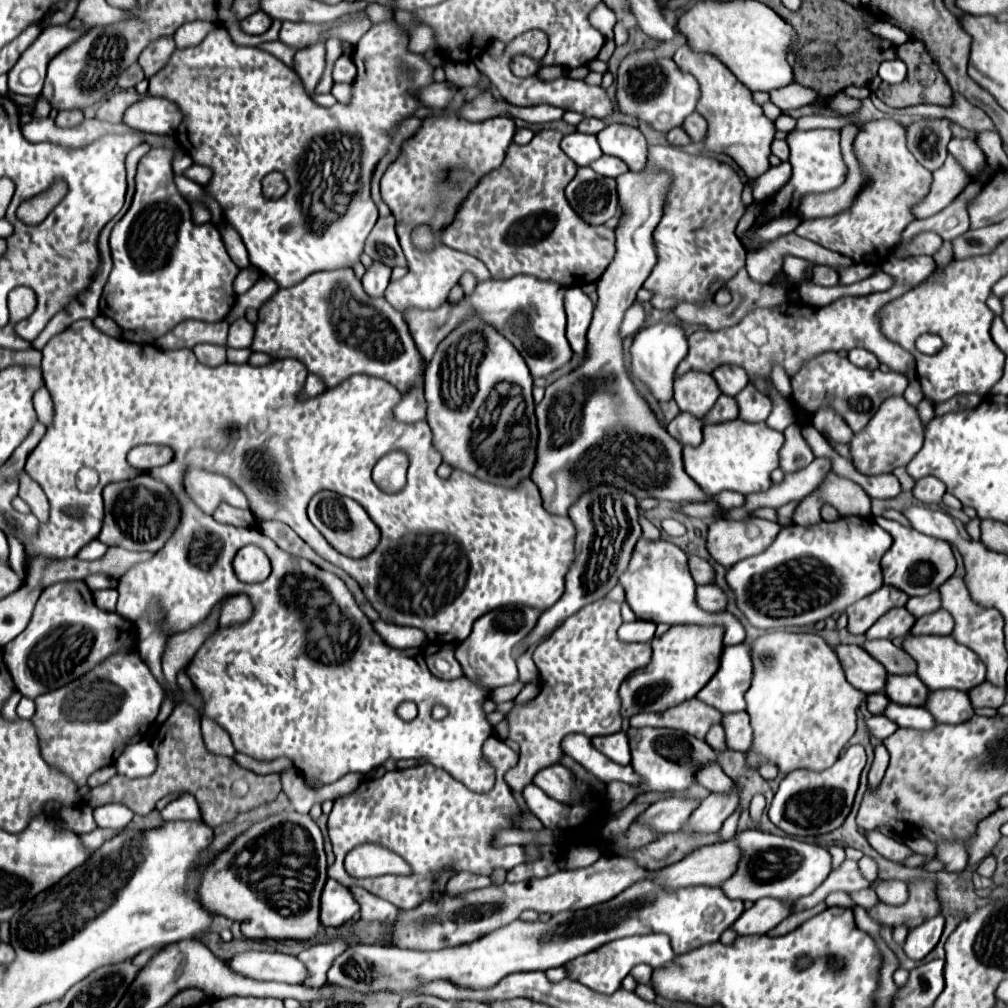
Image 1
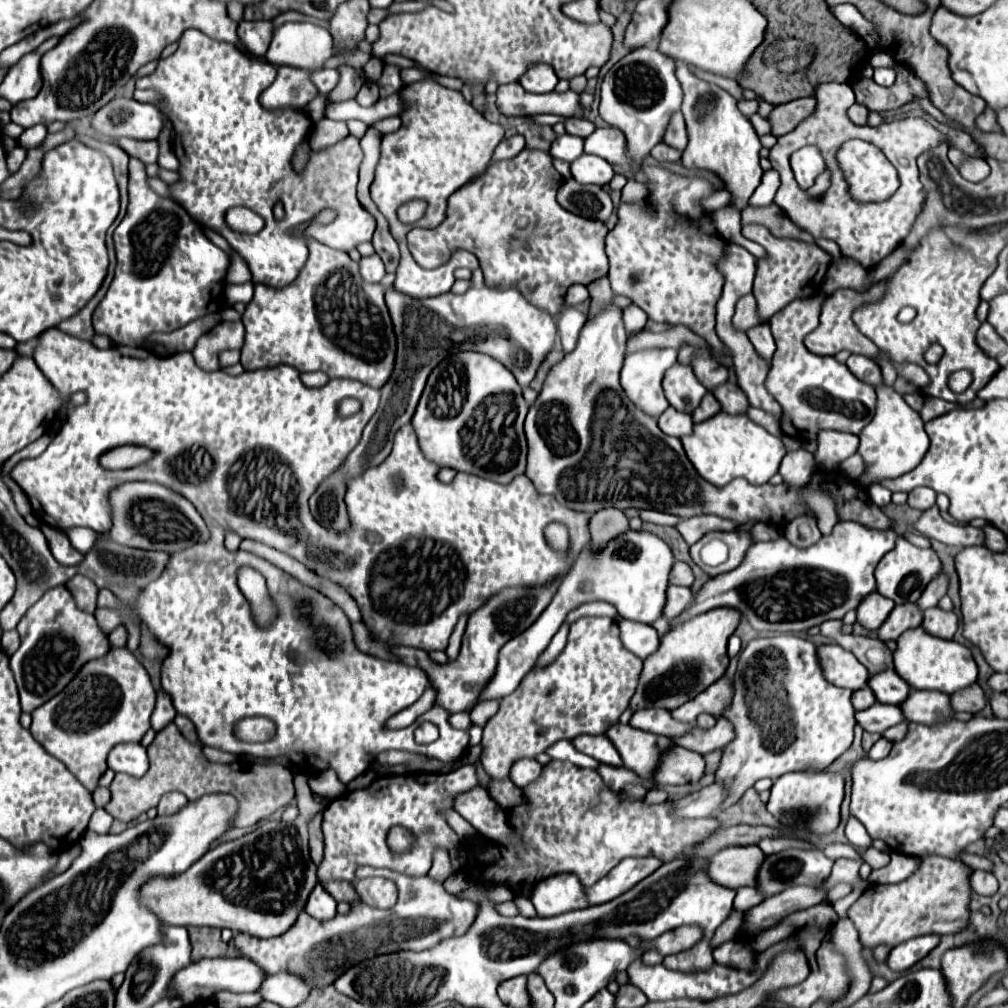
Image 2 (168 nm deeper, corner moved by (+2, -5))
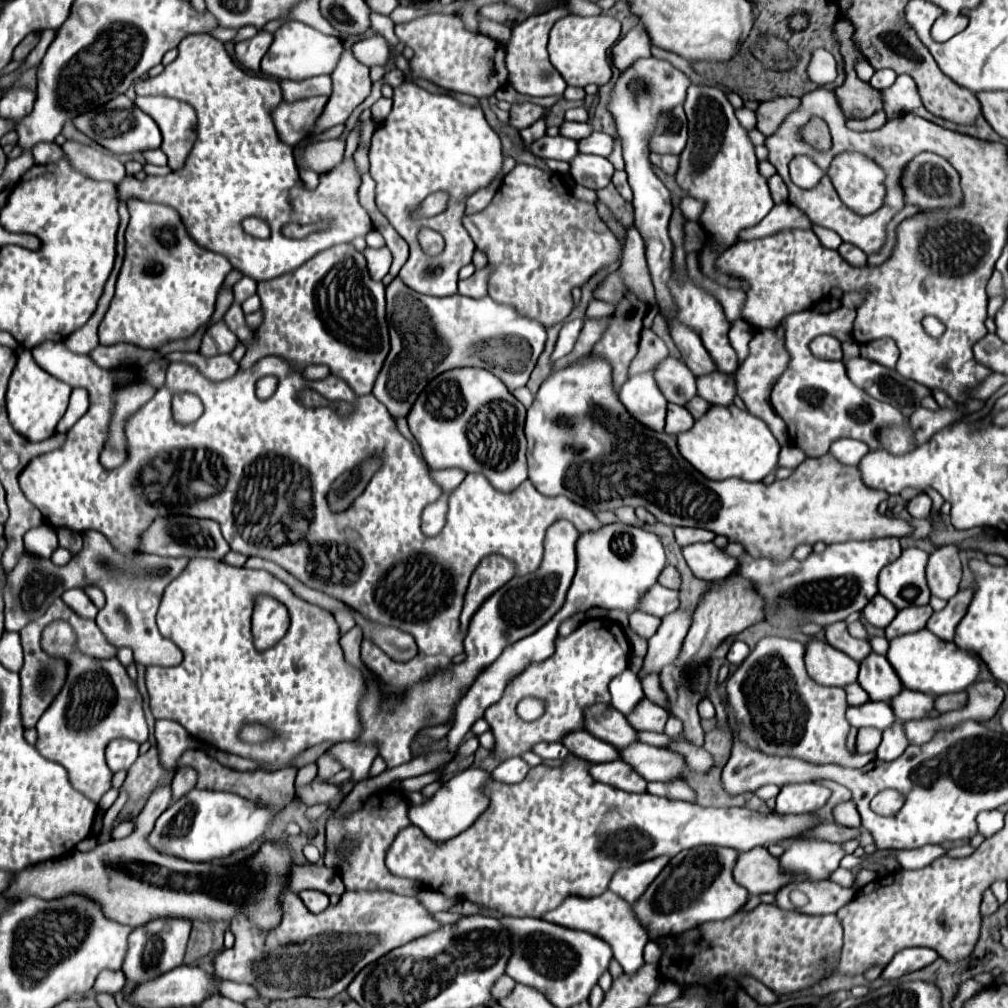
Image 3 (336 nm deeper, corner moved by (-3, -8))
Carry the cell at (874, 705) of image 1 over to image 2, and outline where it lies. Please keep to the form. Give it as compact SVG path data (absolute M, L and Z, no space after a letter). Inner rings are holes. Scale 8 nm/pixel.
M870 687L860 689L860 691L854 691L854 695L852 695L852 705L856 707L856 711L864 711L864 709L872 707L874 703L876 703L876 697L870 691Z

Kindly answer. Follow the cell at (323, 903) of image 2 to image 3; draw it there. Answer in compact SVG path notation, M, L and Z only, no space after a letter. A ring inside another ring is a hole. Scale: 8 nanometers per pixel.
M303 890L303 892L299 892L299 898L311 912L321 912L329 906L329 896L319 894L319 890Z

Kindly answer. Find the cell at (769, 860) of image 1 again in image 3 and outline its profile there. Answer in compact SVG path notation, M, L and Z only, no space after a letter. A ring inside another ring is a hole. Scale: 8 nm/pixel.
M797 838L787 846L779 860L787 872L807 874L809 880L815 882L829 878L829 874L839 868L839 862L845 854L847 852L841 844L821 838Z

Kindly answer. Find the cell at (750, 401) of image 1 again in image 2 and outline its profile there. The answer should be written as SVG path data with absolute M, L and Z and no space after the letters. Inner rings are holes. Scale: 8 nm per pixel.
M730 377L728 383L720 385L716 391L714 391L714 397L718 397L720 405L722 405L722 411L730 413L730 415L744 415L750 407L746 395L740 391L740 387L736 385L736 379Z

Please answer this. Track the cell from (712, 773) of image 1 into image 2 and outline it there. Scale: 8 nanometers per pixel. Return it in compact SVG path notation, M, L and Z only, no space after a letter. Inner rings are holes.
M674 747L662 755L654 781L658 785L698 783L704 777L704 771L706 771L706 761L700 753L688 751L684 747Z

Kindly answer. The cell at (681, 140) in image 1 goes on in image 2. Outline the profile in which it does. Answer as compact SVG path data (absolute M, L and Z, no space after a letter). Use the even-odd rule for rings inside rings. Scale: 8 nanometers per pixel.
M658 143L654 149L652 149L652 157L658 159L658 161L678 161L682 157L682 151L666 145L666 143Z

